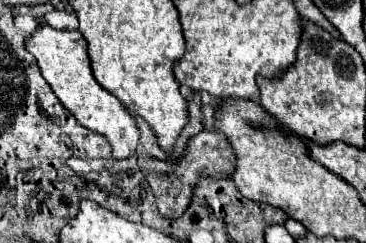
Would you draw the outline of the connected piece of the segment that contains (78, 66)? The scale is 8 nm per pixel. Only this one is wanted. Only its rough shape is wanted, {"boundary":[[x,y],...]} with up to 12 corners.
{"boundary":[[78,29],[26,39],[42,77],[114,159],[136,151],[126,107],[94,79]]}

